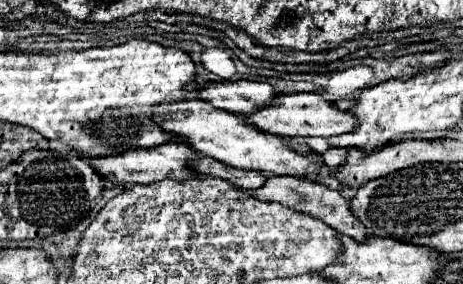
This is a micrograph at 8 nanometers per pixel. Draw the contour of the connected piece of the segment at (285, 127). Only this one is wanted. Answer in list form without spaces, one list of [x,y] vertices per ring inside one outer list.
[[[319,93],[277,95],[275,103],[271,103],[271,107],[259,107],[259,111],[255,111],[255,115],[247,115],[247,117],[251,117],[251,123],[255,123],[255,127],[259,127],[259,131],[273,131],[273,135],[283,135],[283,137],[295,137],[295,135],[297,137],[333,137],[333,135],[349,133],[357,127],[357,119],[351,113],[333,107]]]

